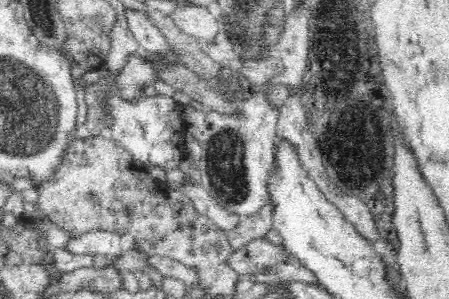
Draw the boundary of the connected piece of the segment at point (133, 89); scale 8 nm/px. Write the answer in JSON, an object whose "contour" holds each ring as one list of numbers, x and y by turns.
{"contour":[[140,52,138,55,131,59,127,68,117,81,116,90,120,91,120,95,128,96,129,98,138,98,141,95,139,89,141,85,151,84,157,77,152,71,150,66,145,60,141,58]]}

